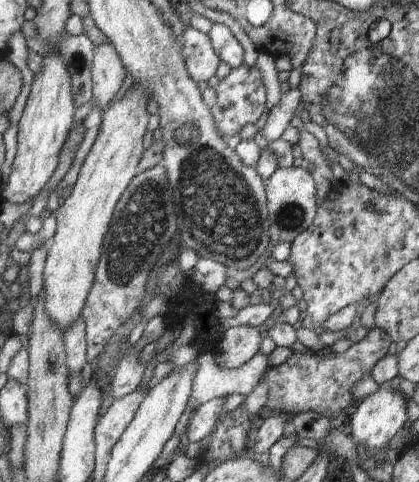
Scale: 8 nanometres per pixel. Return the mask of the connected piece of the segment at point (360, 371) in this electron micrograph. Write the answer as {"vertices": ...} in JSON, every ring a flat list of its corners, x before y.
{"vertices":[[374,327,342,354,321,356,311,351,306,354,293,353,282,365,267,367,262,376,269,387,264,414,285,413,291,419,299,413,317,411,328,418,339,416,355,400,350,392,353,383,370,374,375,363,387,355,391,343,390,336,385,331]]}

